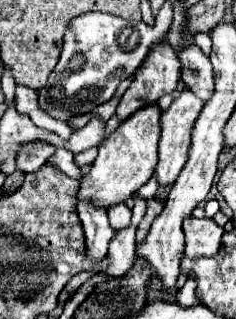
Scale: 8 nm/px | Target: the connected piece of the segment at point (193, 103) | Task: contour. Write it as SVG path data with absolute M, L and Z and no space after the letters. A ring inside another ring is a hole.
M184 87L172 105L162 113L162 137L160 137L160 161L156 165L156 177L160 185L172 185L184 163L190 149L190 133L196 117L200 115L204 103Z

